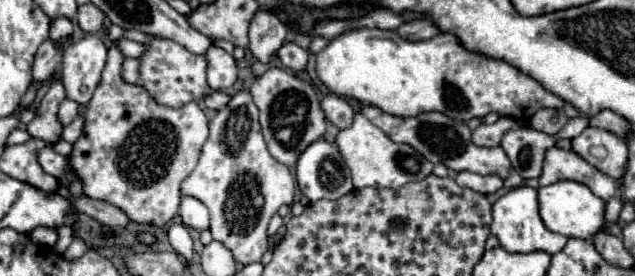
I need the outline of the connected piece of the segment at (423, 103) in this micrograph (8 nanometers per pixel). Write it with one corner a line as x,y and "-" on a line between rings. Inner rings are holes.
352,30
330,40
330,44
316,54
316,72
330,92
402,118
436,110
462,122
482,118
490,112
526,122
542,108
564,106
562,98
550,94
514,66
464,50
452,34
438,34
424,42
408,42
394,30

